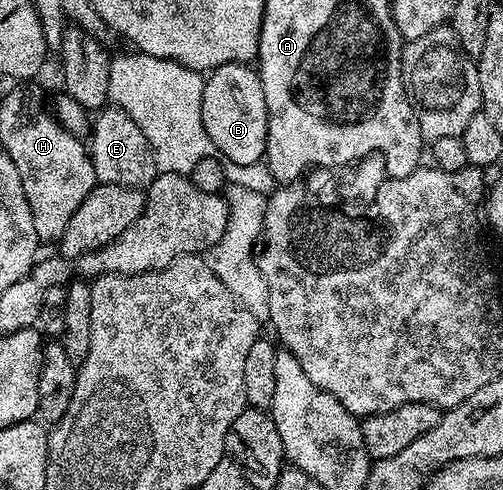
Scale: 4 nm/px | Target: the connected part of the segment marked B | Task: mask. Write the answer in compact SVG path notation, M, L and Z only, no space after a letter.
M227 63L215 67L210 72L205 78L202 93L202 125L206 125L206 137L214 141L217 152L228 163L254 165L263 160L268 114L266 93L262 93L260 72L255 66L246 63Z

